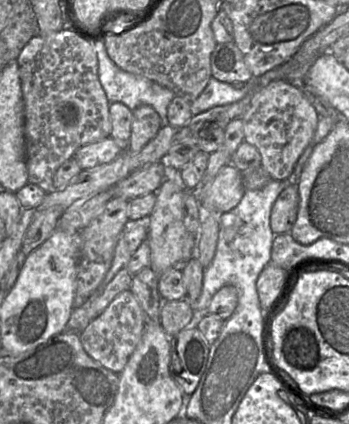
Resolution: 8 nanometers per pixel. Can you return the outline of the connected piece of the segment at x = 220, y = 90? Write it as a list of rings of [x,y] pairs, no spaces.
[[[211,76],[202,93],[190,103],[191,114],[197,115],[216,106],[224,106],[242,99],[255,85],[254,79],[246,82],[242,89],[234,89],[230,83],[221,82]]]

